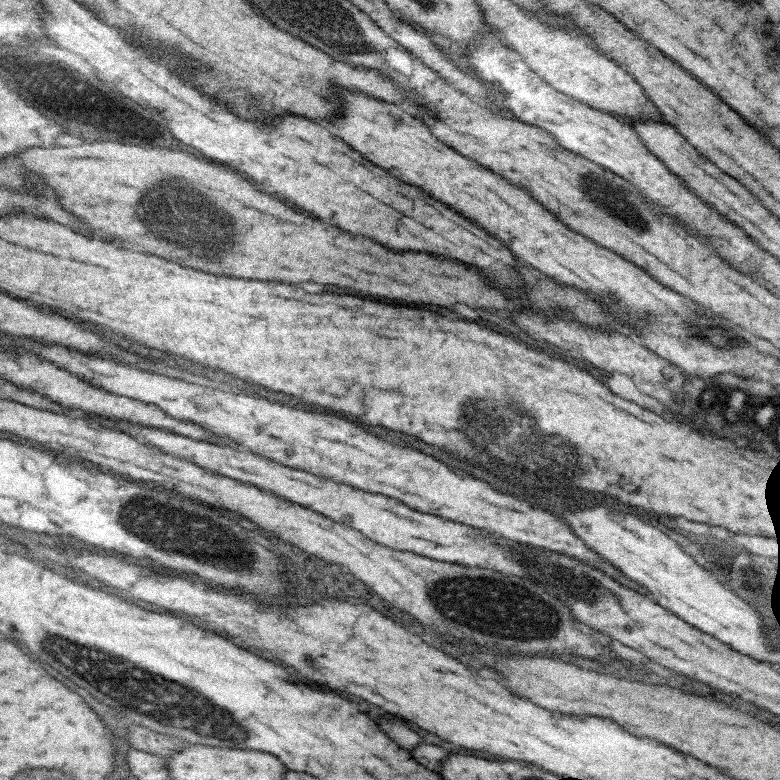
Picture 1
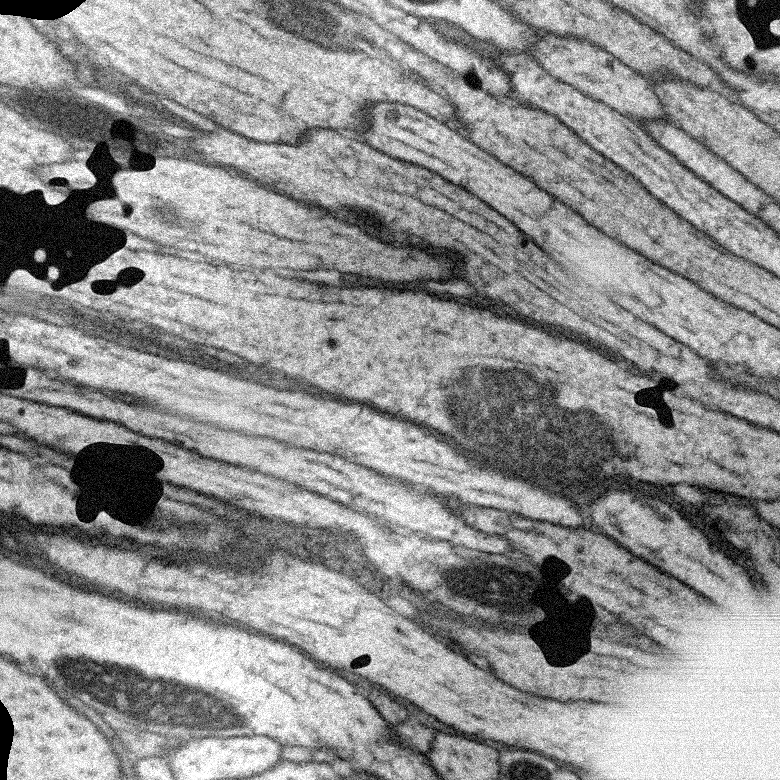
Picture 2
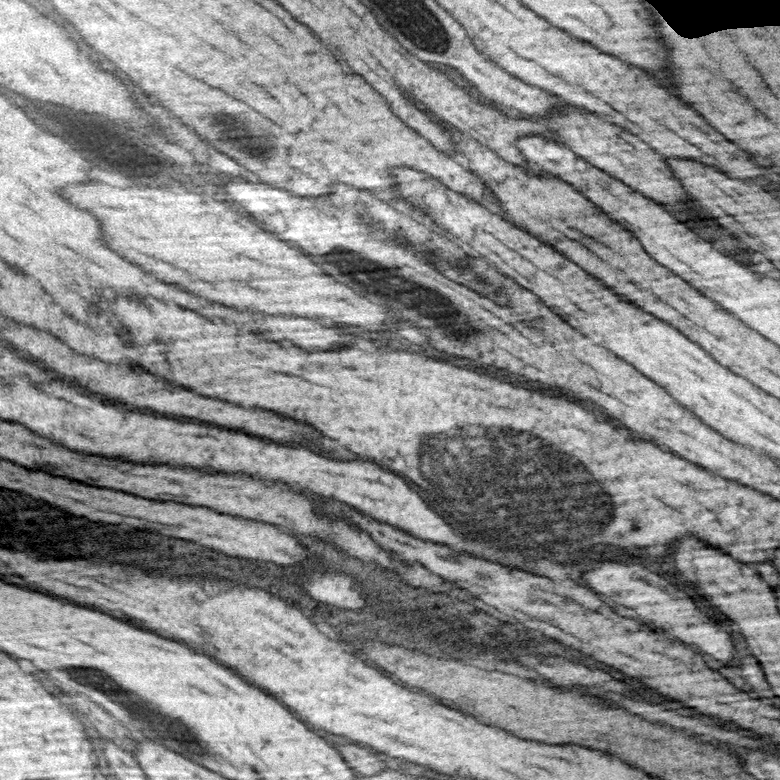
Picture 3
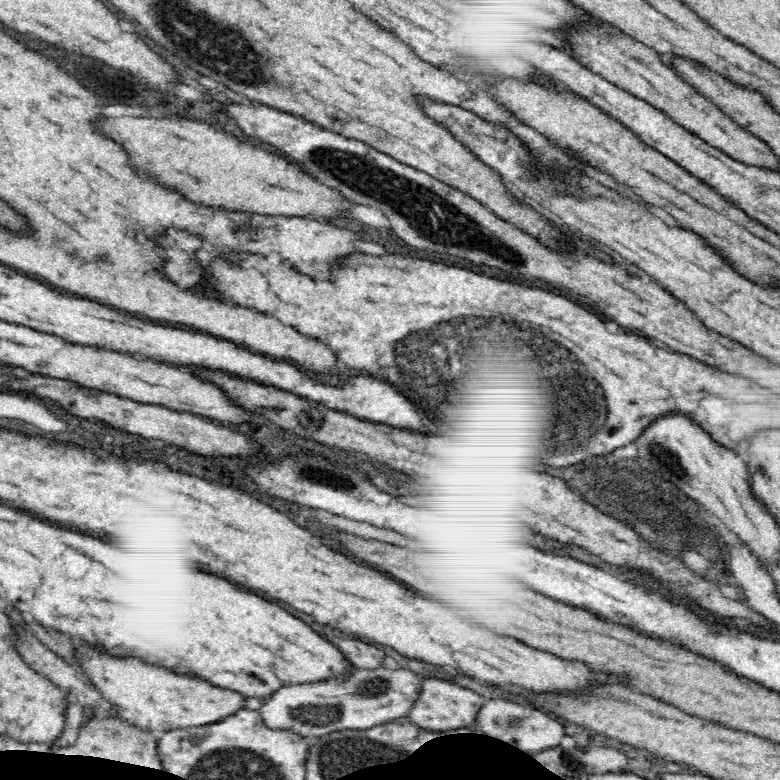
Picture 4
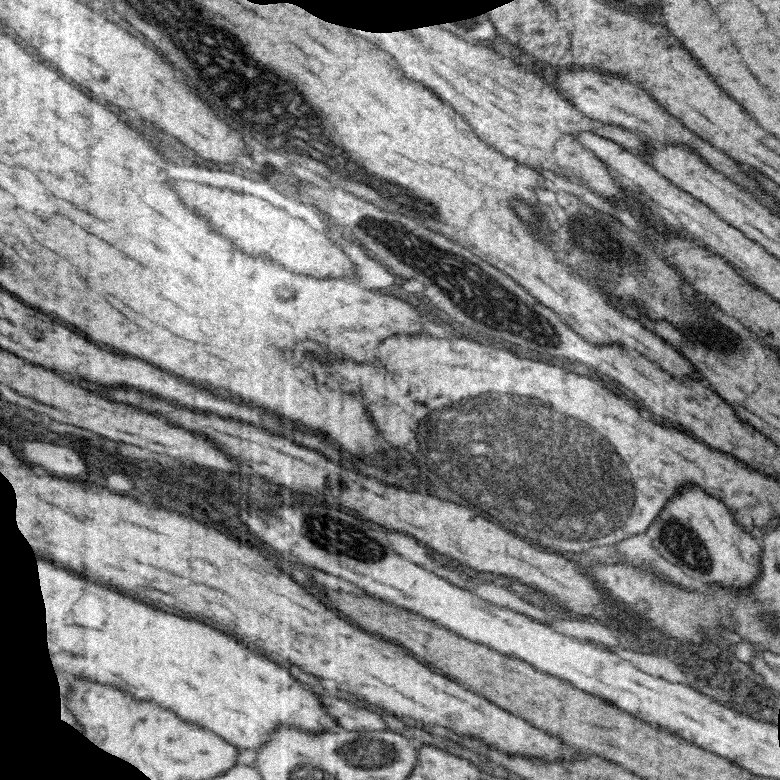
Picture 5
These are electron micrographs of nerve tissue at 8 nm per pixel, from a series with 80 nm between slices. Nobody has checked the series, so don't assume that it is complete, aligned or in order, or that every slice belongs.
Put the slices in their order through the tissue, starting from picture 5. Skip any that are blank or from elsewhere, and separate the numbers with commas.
5, 4, 3, 2, 1

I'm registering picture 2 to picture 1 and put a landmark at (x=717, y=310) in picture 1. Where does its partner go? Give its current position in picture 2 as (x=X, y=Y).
(x=715, y=287)

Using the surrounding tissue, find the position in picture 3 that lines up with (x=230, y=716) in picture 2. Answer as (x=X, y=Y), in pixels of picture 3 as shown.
(x=217, y=754)

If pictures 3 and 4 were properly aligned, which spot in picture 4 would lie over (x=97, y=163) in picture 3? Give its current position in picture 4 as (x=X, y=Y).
(x=82, y=89)

